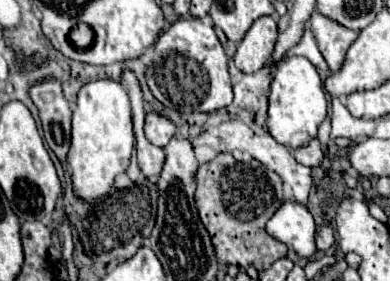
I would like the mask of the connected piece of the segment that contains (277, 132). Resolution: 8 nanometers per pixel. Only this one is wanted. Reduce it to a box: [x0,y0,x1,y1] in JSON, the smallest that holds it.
[268,56,328,148]

